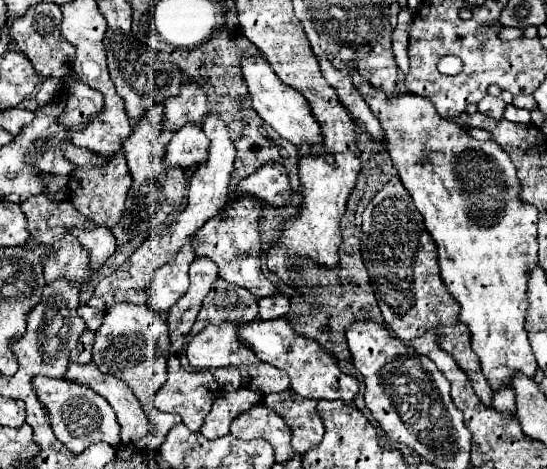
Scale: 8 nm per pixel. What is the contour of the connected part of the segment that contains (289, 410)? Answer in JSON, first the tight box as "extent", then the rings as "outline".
{"extent":[264,389,325,453],"outline":[[[291,389],[281,393],[265,395],[264,403],[277,413],[285,415],[285,421],[293,427],[293,449],[307,453],[317,447],[325,435],[323,421],[317,413],[317,400],[301,397]]]}

